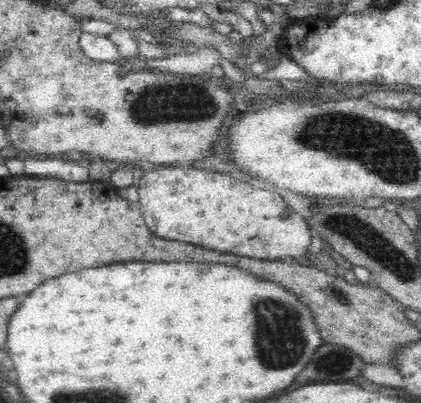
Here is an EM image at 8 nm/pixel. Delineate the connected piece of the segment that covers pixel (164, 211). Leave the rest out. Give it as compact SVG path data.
M193 165L156 166L151 171L144 172L137 190L141 215L148 224L148 229L158 238L170 238L236 256L271 261L282 256L300 258L310 252L308 248L312 232L306 218L298 212L292 212L278 192L258 190L248 184L248 179L235 178L215 170L200 170Z

